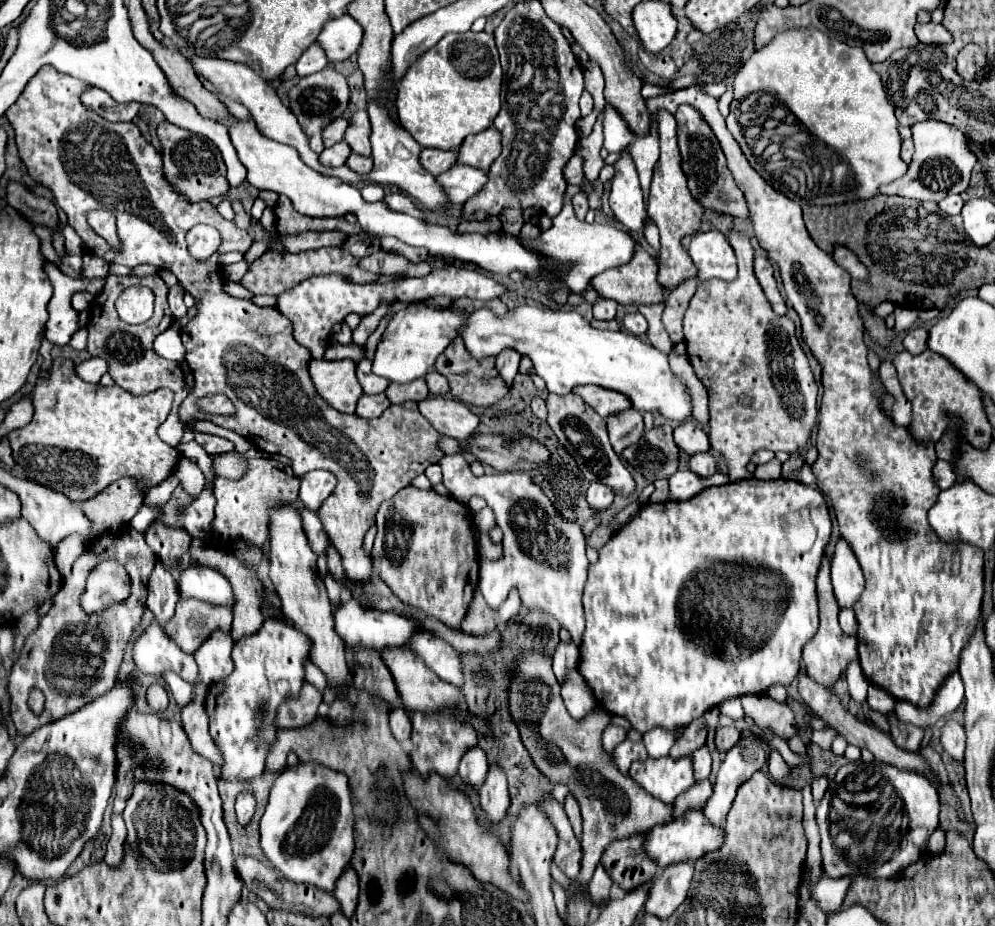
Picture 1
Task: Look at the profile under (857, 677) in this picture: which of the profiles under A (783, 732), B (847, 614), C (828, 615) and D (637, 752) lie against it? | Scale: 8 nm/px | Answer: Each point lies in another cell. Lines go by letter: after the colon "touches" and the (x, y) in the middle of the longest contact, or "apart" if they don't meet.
A: apart
B: apart
C: touches (848, 663)
D: apart

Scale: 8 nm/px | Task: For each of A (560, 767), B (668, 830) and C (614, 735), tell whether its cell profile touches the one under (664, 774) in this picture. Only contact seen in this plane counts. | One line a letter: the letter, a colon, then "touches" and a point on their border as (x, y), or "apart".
A: touches (647, 791)
B: apart
C: apart

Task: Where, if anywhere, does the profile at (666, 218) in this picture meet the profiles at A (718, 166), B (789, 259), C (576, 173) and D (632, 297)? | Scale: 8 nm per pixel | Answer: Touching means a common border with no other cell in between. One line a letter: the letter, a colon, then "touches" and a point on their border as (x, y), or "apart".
A: touches (682, 168)
B: touches (666, 111)
C: apart
D: touches (658, 281)

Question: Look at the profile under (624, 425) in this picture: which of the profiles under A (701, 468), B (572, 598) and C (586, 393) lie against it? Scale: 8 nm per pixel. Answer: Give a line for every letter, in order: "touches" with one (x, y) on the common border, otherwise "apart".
A: apart
B: apart
C: touches (619, 413)

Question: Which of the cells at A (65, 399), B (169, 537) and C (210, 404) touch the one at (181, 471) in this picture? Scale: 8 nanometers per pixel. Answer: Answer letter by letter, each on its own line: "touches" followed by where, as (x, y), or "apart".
A: touches (176, 466)
B: apart
C: apart

